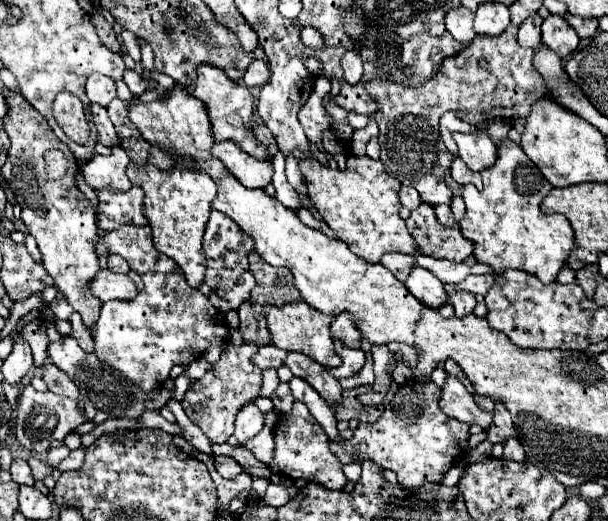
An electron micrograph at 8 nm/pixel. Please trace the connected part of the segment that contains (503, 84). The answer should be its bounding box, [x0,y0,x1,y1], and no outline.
[365,26,545,204]

